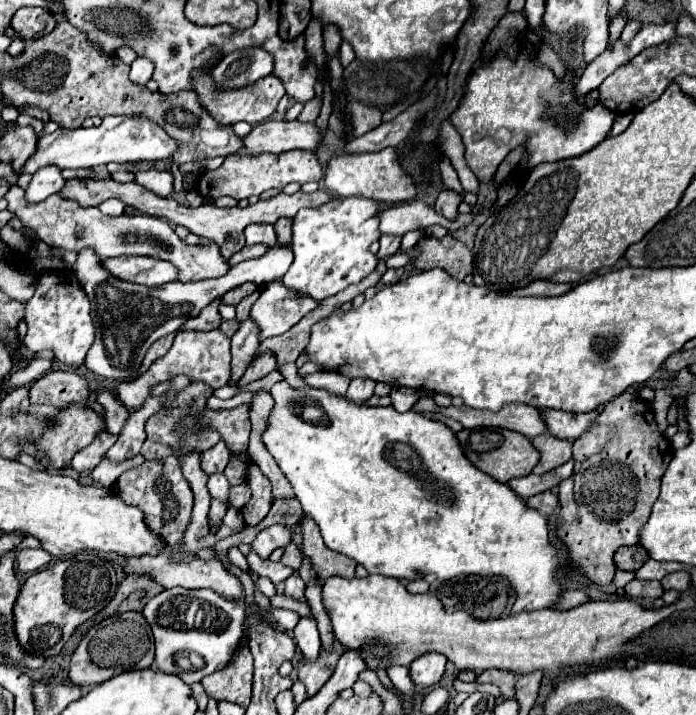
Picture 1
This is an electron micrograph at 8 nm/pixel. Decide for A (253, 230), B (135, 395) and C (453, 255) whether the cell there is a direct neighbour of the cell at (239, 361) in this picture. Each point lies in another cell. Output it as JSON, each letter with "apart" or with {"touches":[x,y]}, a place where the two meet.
{"A":"apart","B":{"touches":[230,361]},"C":"apart"}

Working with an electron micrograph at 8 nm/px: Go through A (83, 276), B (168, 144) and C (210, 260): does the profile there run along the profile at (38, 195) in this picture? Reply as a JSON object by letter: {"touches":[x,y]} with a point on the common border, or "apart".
{"A":"apart","B":{"touches":[48,166]},"C":{"touches":[38,201]}}

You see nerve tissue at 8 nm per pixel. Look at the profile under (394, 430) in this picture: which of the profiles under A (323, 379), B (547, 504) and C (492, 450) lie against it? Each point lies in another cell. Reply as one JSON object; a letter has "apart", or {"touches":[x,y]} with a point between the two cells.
{"A":{"touches":[325,389]},"B":{"touches":[534,509]},"C":{"touches":[474,465]}}

